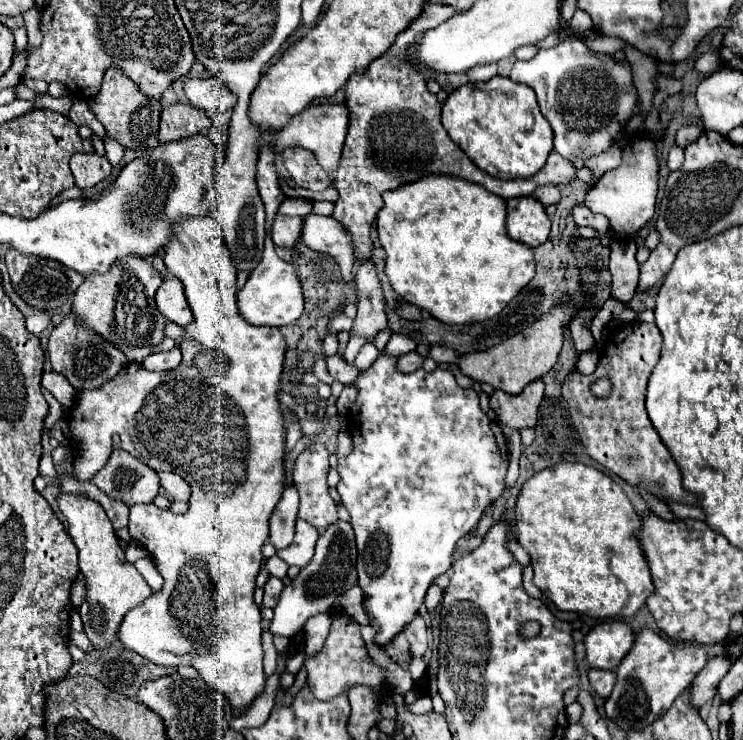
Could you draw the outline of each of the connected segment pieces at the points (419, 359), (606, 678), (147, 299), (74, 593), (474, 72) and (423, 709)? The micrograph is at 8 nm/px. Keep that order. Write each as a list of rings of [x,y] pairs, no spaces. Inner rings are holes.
[[[409,352],[409,354],[405,354],[405,356],[399,358],[397,368],[399,368],[401,372],[415,372],[417,368],[423,366],[423,362],[425,362],[423,356],[419,356],[417,352]]]
[[[589,670],[589,684],[601,698],[609,698],[615,684],[615,674],[611,670]]]
[[[129,254],[111,264],[107,272],[93,272],[77,288],[73,300],[73,312],[83,318],[83,324],[93,332],[99,332],[103,338],[113,342],[129,362],[141,362],[153,352],[153,346],[163,338],[165,316],[157,310],[155,292],[163,276],[153,268],[149,258]]]
[[[79,574],[79,576],[77,576],[77,580],[73,582],[73,588],[71,588],[71,602],[73,602],[73,606],[75,606],[75,608],[79,608],[79,606],[81,606],[83,596],[85,596],[85,588],[83,588],[83,576]]]
[[[485,64],[485,66],[475,66],[467,72],[469,82],[487,82],[493,76],[497,76],[497,66],[495,64]]]
[[[421,696],[421,698],[417,698],[413,704],[409,704],[409,710],[411,710],[413,714],[429,714],[429,712],[433,710],[433,706],[431,706],[431,698],[429,698],[429,696]]]

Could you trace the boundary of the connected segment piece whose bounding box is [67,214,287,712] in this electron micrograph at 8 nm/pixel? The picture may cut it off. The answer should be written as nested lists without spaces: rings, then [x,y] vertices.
[[[193,216],[193,218],[185,218],[173,224],[171,228],[171,240],[165,244],[163,248],[163,260],[167,270],[177,276],[183,286],[185,286],[185,296],[187,302],[193,310],[193,322],[183,326],[185,334],[183,340],[179,342],[183,360],[181,364],[171,370],[171,372],[149,372],[145,370],[141,364],[127,364],[127,368],[123,368],[115,380],[109,380],[107,384],[103,384],[101,388],[95,390],[81,390],[77,394],[75,406],[67,412],[67,422],[69,422],[69,438],[71,438],[71,446],[75,450],[75,480],[81,482],[91,482],[87,478],[93,478],[105,464],[107,464],[107,456],[111,454],[111,438],[113,434],[119,434],[121,438],[121,448],[125,452],[135,454],[141,462],[145,462],[147,466],[151,466],[153,470],[167,470],[167,472],[183,472],[183,480],[191,486],[191,498],[188,501],[188,511],[181,516],[173,514],[171,510],[163,510],[157,508],[155,504],[139,504],[131,508],[131,516],[129,516],[129,532],[131,538],[137,540],[141,546],[145,546],[149,550],[149,554],[153,556],[155,566],[159,568],[161,576],[165,578],[165,584],[159,592],[155,592],[151,598],[147,598],[143,604],[139,604],[137,608],[129,610],[119,626],[117,638],[121,640],[121,644],[127,650],[137,652],[139,656],[147,658],[153,664],[159,666],[191,666],[199,672],[199,676],[215,690],[223,692],[227,696],[227,700],[231,702],[233,708],[245,712],[265,690],[265,672],[263,672],[263,650],[261,650],[261,612],[259,606],[253,602],[253,592],[255,592],[255,578],[261,570],[263,564],[263,554],[261,554],[261,546],[265,544],[265,540],[269,538],[269,518],[275,510],[275,506],[281,500],[283,494],[283,486],[285,486],[285,466],[283,466],[283,458],[285,458],[285,418],[279,406],[279,390],[281,390],[281,374],[283,374],[283,362],[285,362],[285,338],[281,336],[279,328],[251,328],[251,324],[247,324],[237,310],[237,290],[235,290],[235,268],[231,264],[231,256],[223,244],[223,232],[221,226],[217,224],[215,218],[207,216]]]

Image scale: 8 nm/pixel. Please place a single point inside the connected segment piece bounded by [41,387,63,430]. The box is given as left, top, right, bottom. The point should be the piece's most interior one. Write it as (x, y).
(55, 409)

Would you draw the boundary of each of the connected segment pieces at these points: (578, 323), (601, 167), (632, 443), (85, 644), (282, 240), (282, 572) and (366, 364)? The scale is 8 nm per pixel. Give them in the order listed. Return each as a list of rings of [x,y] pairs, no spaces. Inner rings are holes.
[[[587,306],[583,312],[579,312],[579,316],[569,324],[569,330],[571,330],[571,338],[575,342],[575,348],[577,352],[585,352],[585,350],[591,350],[591,346],[595,344],[591,332],[589,332],[589,322],[591,322],[591,316],[593,316],[593,308]]]
[[[613,144],[607,152],[595,156],[595,158],[589,158],[585,162],[587,168],[591,168],[595,174],[605,174],[607,170],[613,170],[621,164],[621,148],[617,144]]]
[[[641,320],[625,322],[607,336],[597,370],[591,376],[583,376],[573,370],[563,380],[563,398],[569,404],[569,414],[581,442],[593,460],[615,472],[631,488],[647,490],[665,504],[679,502],[693,506],[697,496],[683,488],[681,470],[645,412],[645,388],[653,368],[659,362],[659,352],[661,332],[655,324],[645,324]],[[597,378],[611,378],[613,392],[609,398],[591,396],[589,386],[591,380]]]
[[[73,632],[71,636],[69,636],[69,640],[75,644],[75,646],[79,646],[83,652],[91,652],[91,650],[95,650],[93,646],[91,646],[91,642],[89,642],[89,638],[85,636],[85,632]]]
[[[277,212],[271,228],[271,238],[275,246],[291,248],[295,242],[299,242],[299,224],[303,224],[299,216],[285,216]]]
[[[277,556],[267,558],[267,569],[271,576],[283,579],[287,575],[288,568],[289,566],[283,560],[279,560]]]
[[[367,342],[367,344],[361,348],[361,352],[357,354],[357,358],[355,358],[355,368],[357,368],[357,370],[367,370],[367,368],[371,368],[371,366],[375,364],[377,356],[379,356],[379,350],[377,350],[371,342]]]

